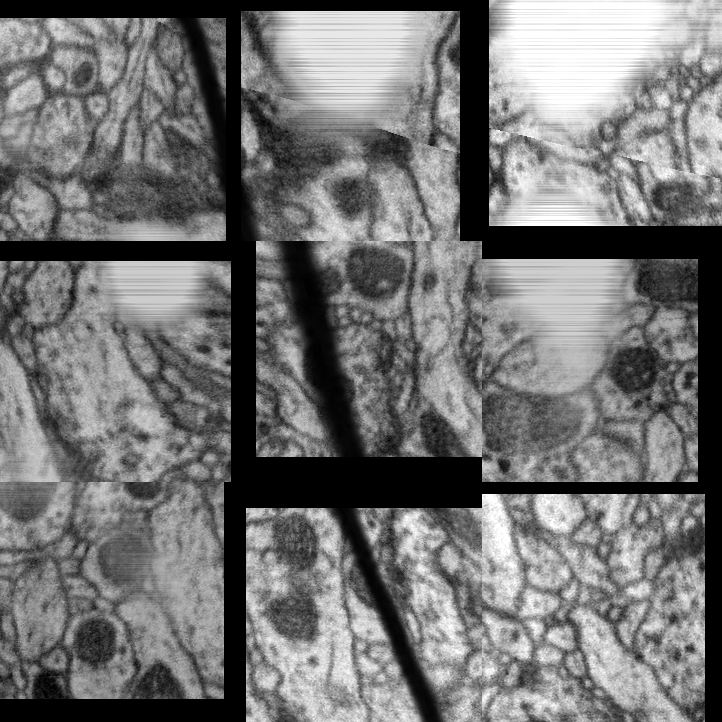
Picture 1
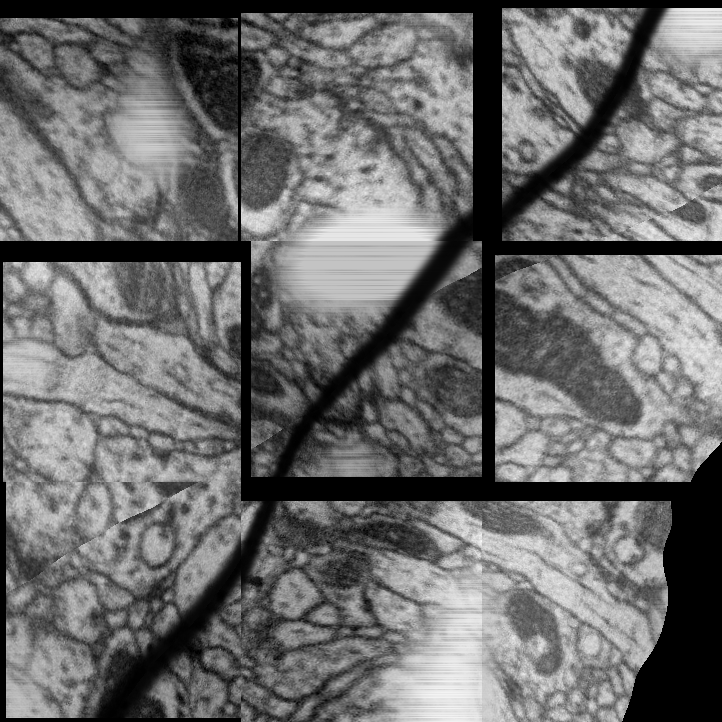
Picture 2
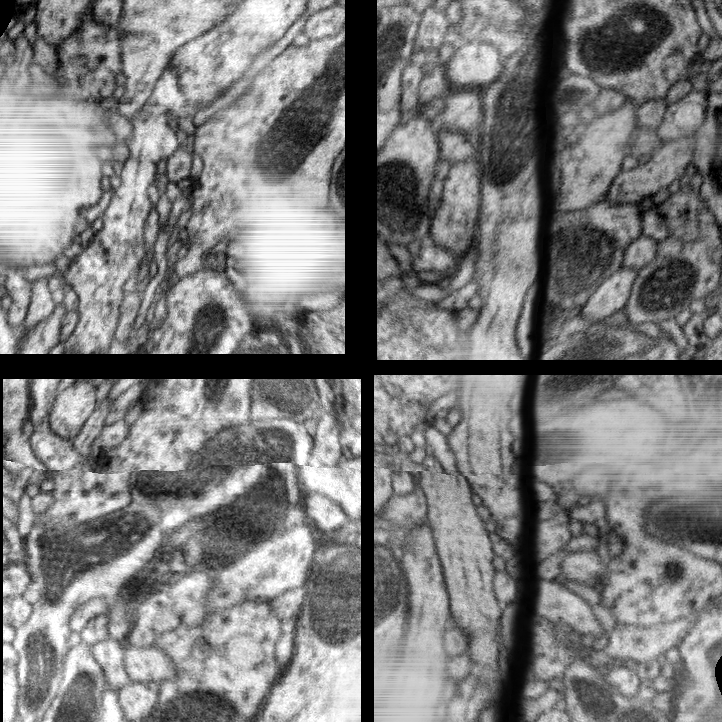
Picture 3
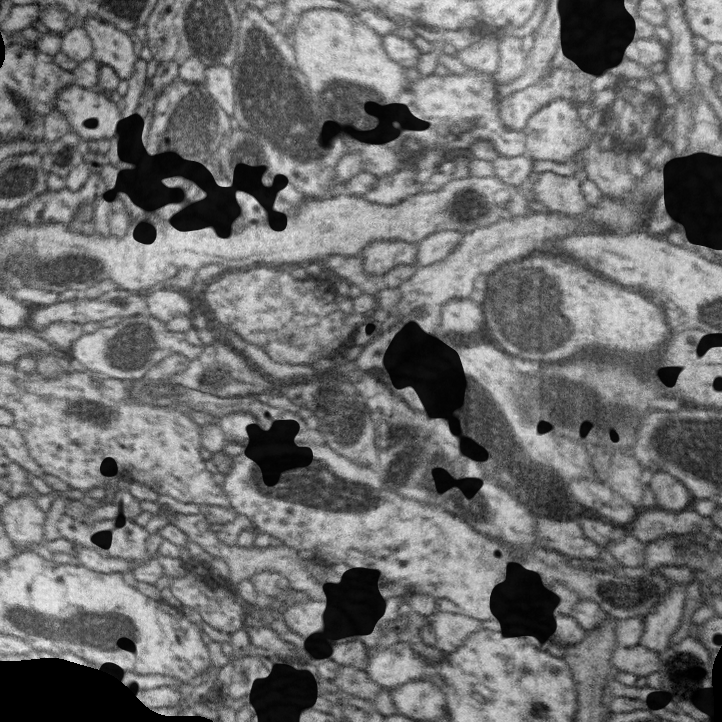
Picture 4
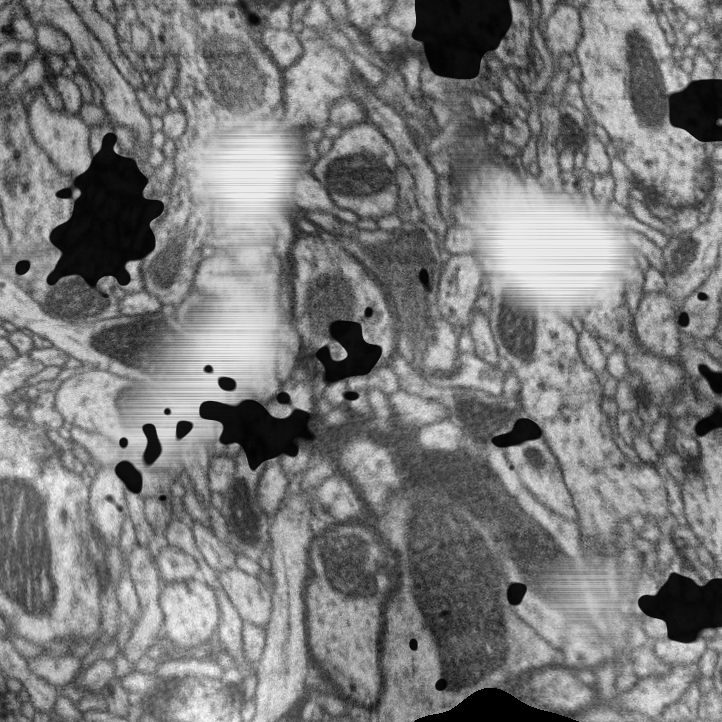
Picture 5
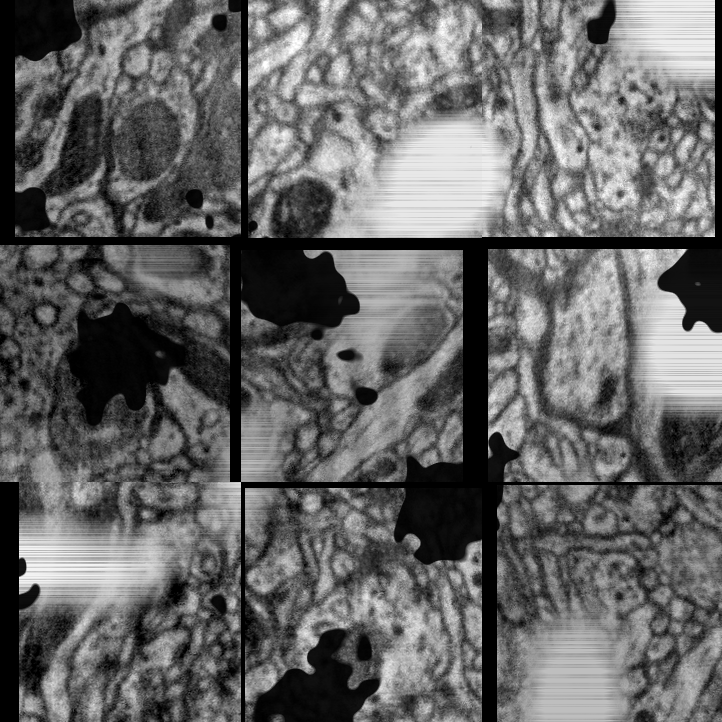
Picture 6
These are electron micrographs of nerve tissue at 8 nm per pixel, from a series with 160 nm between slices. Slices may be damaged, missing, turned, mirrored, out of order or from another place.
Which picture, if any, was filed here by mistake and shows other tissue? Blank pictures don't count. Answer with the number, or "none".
none

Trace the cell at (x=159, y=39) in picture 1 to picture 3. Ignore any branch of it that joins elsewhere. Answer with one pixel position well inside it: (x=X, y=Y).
(x=150, y=664)

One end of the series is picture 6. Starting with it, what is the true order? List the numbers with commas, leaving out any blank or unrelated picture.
6, 5, 4, 3, 2, 1

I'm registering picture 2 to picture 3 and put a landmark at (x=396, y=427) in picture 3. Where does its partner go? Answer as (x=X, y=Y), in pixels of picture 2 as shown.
(x=307, y=334)

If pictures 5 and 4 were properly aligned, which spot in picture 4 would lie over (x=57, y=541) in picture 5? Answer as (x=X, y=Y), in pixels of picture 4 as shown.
(x=481, y=4)

